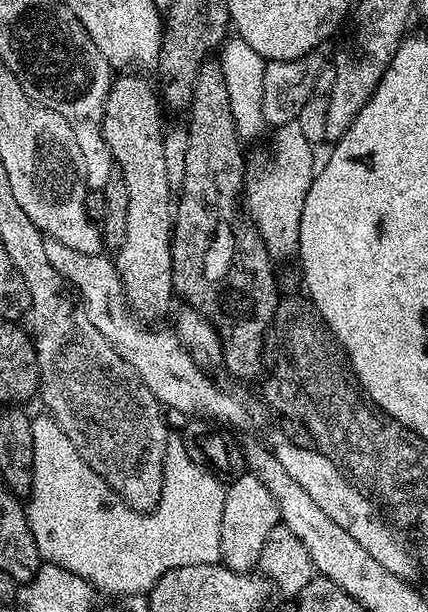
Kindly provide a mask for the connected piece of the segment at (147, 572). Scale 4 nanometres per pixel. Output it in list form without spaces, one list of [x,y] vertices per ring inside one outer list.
[[[47,413],[32,419],[33,457],[31,466],[30,494],[26,499],[28,524],[41,560],[58,565],[78,577],[82,577],[93,588],[109,591],[112,595],[140,595],[152,590],[153,585],[170,569],[182,565],[219,563],[220,558],[220,494],[226,487],[210,472],[202,470],[190,457],[186,457],[184,440],[179,434],[169,434],[164,460],[164,484],[160,502],[145,513],[133,509],[109,487],[101,475],[94,473],[90,465],[82,461],[78,449],[62,433],[55,419]]]

